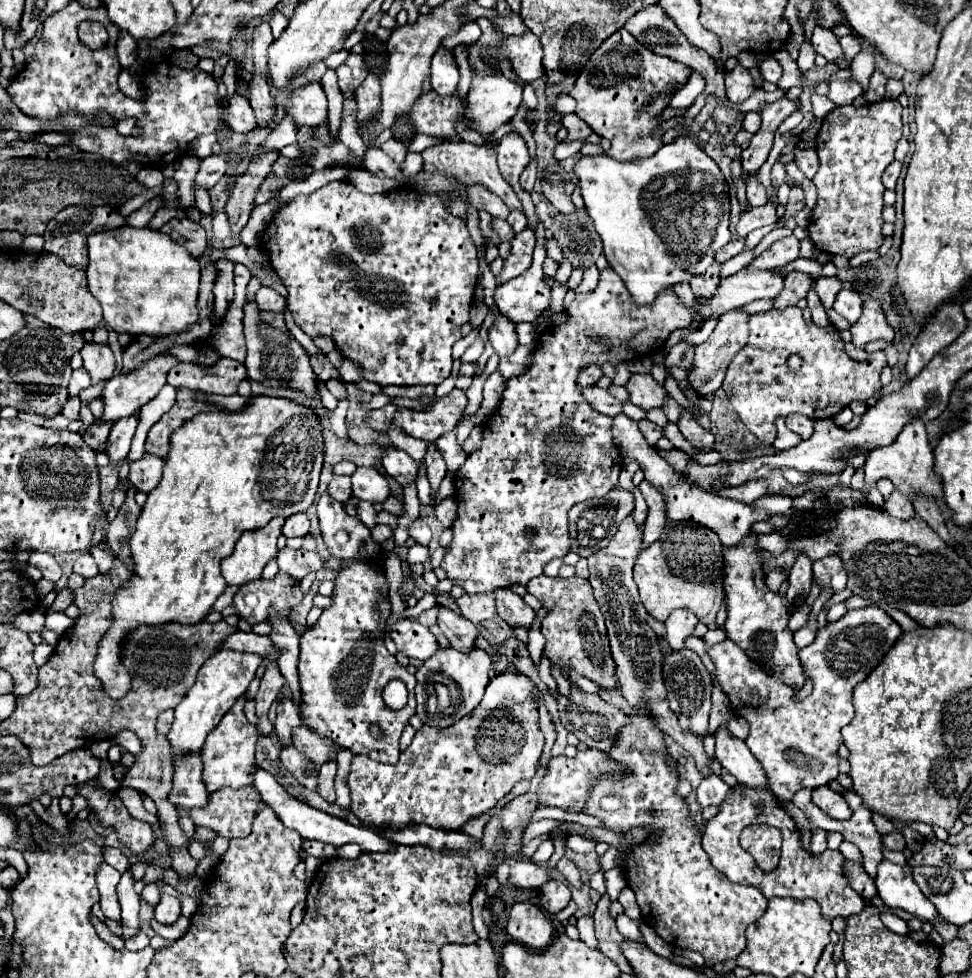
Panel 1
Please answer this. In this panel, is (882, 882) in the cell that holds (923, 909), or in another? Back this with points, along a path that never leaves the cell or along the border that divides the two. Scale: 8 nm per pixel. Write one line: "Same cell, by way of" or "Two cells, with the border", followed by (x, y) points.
Same cell, by way of (892, 887)

